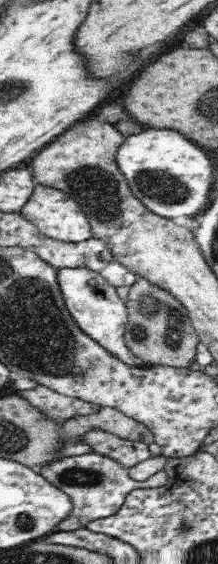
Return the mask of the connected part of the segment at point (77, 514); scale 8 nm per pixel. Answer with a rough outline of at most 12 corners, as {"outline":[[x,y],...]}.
{"outline":[[96,452],[39,473],[74,502],[58,532],[118,513],[135,489],[167,482],[163,469],[136,481]]}

